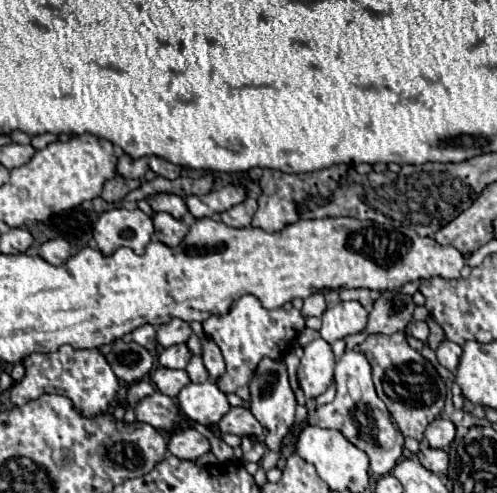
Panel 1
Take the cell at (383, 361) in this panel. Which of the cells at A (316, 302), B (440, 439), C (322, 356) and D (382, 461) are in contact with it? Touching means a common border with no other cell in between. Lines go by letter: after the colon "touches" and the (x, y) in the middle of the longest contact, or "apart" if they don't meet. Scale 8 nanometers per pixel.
A: apart
B: touches (427, 425)
C: apart
D: touches (379, 397)

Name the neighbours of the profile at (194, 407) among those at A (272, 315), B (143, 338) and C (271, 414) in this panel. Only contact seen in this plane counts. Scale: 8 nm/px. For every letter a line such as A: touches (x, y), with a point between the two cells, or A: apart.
A: touches (219, 387)
B: apart
C: apart

